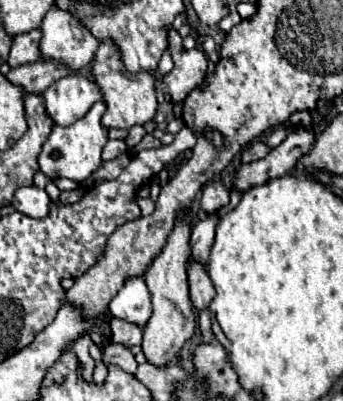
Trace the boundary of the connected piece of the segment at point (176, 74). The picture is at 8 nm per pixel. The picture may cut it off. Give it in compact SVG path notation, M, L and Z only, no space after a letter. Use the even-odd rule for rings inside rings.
M170 29L168 31L170 39L170 51L174 59L174 69L166 75L166 79L160 83L160 89L170 95L172 103L180 103L186 99L186 95L196 89L206 75L206 57L202 51L192 49L192 51L182 51L182 37Z

